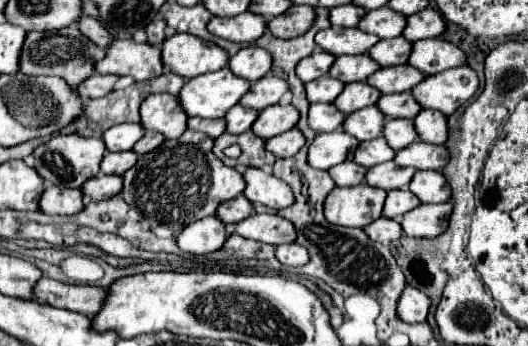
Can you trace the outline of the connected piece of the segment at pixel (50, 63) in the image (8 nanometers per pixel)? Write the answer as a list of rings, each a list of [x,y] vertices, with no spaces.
[[[76,25],[62,27],[60,31],[30,31],[24,39],[24,47],[20,53],[20,73],[24,73],[24,75],[56,75],[56,77],[62,77],[70,87],[76,87],[80,81],[84,81],[88,75],[94,73],[94,63],[102,57],[104,57],[104,49],[100,53],[100,49],[90,39],[86,39],[78,31]]]

